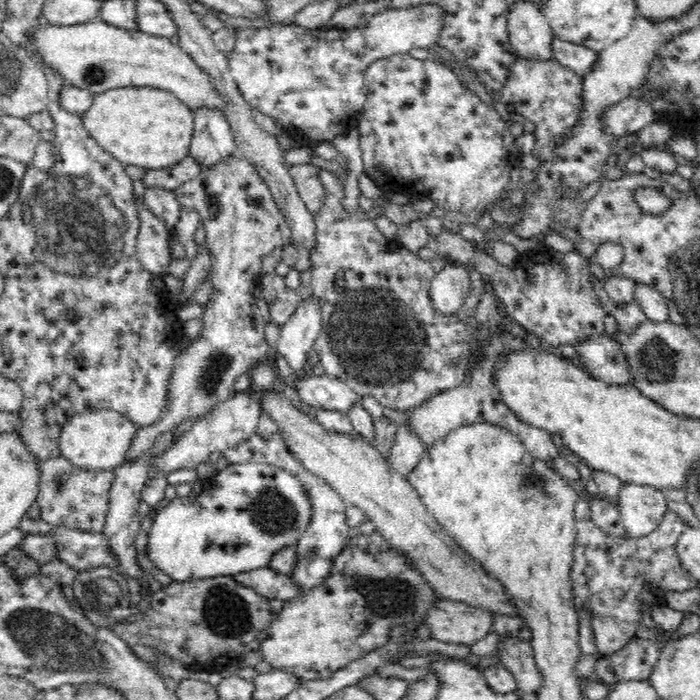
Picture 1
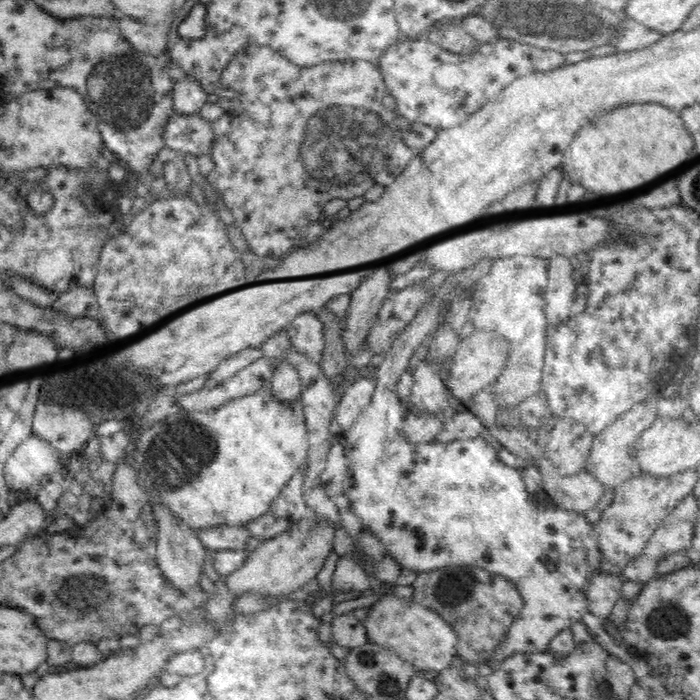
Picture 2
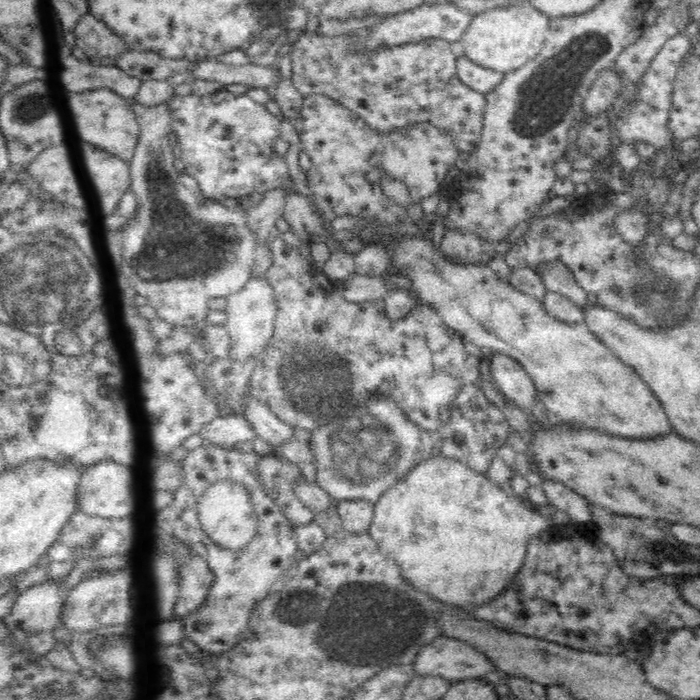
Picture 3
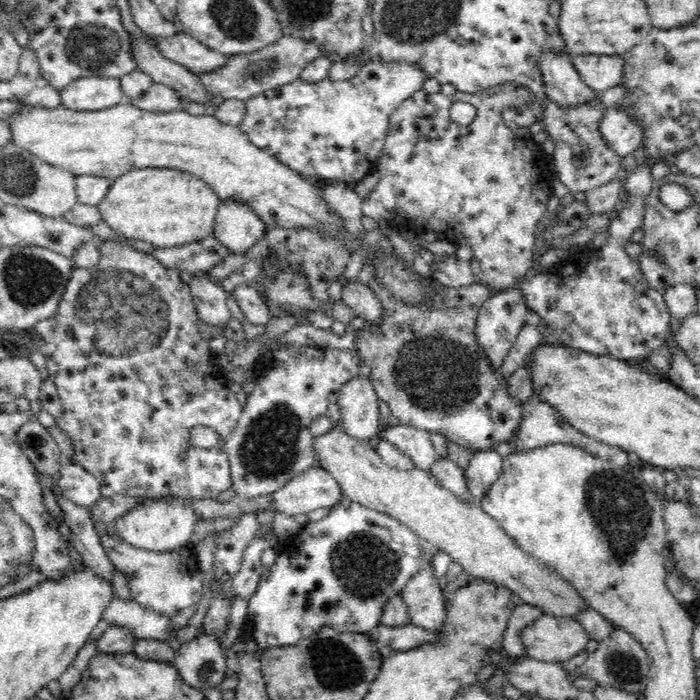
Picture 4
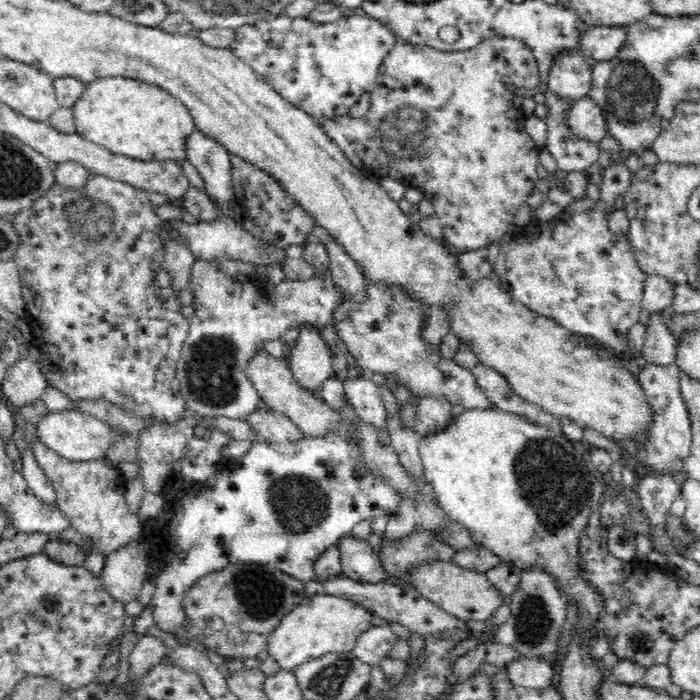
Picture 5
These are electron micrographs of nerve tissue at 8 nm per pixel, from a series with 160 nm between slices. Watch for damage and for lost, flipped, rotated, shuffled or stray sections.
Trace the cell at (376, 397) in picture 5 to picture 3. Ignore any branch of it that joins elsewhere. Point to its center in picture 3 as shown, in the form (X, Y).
(231, 431)

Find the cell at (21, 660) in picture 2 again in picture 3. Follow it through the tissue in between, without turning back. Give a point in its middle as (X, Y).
(689, 665)

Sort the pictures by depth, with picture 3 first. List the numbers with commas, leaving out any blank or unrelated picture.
3, 1, 4, 5, 2

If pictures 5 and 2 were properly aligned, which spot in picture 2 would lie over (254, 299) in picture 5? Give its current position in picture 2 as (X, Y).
(475, 294)

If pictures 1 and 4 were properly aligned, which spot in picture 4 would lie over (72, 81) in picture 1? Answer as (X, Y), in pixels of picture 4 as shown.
(98, 173)

